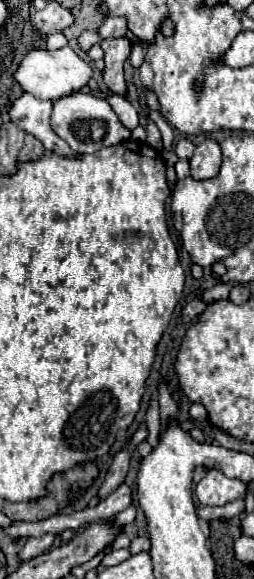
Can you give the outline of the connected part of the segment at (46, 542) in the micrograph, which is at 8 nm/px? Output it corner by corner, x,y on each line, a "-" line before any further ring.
51,533
41,535
41,537
29,537
27,543
21,547
21,551
17,553
17,559
29,561
33,557
39,557
41,553
45,553
53,545
53,539
55,539
55,535
51,535

